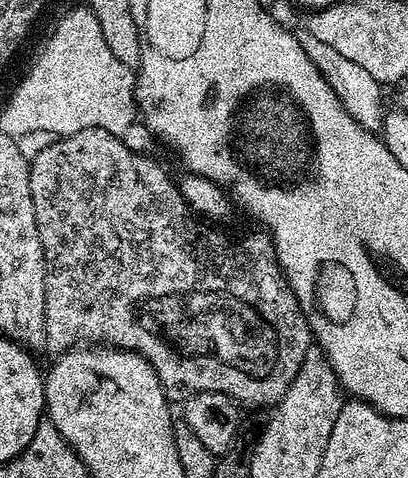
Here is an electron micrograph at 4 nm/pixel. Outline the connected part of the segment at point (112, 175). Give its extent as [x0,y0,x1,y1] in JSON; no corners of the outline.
[29,127,313,410]

